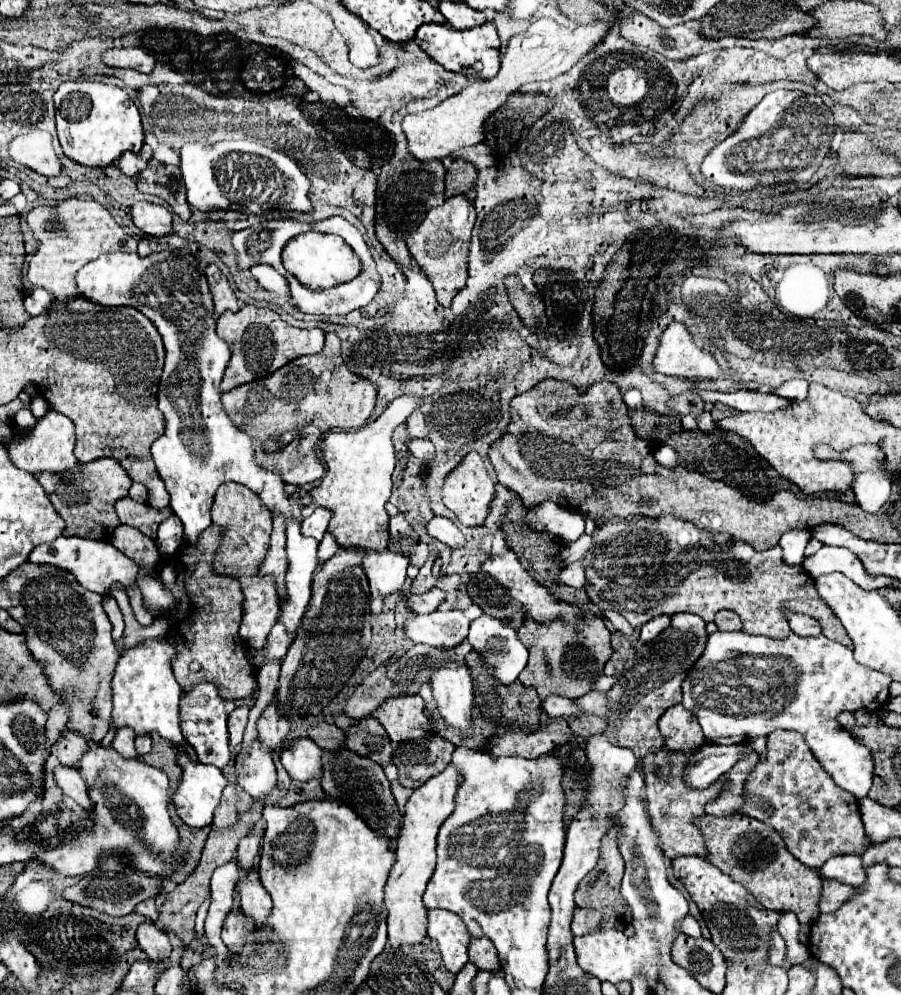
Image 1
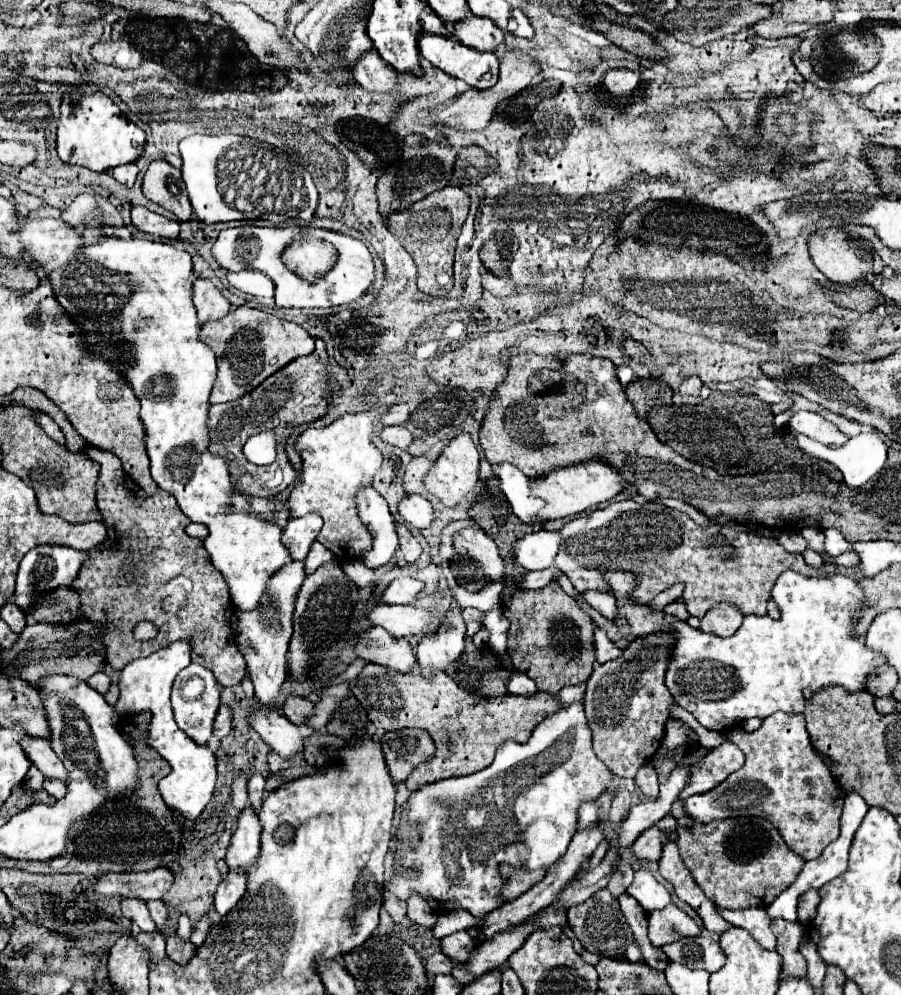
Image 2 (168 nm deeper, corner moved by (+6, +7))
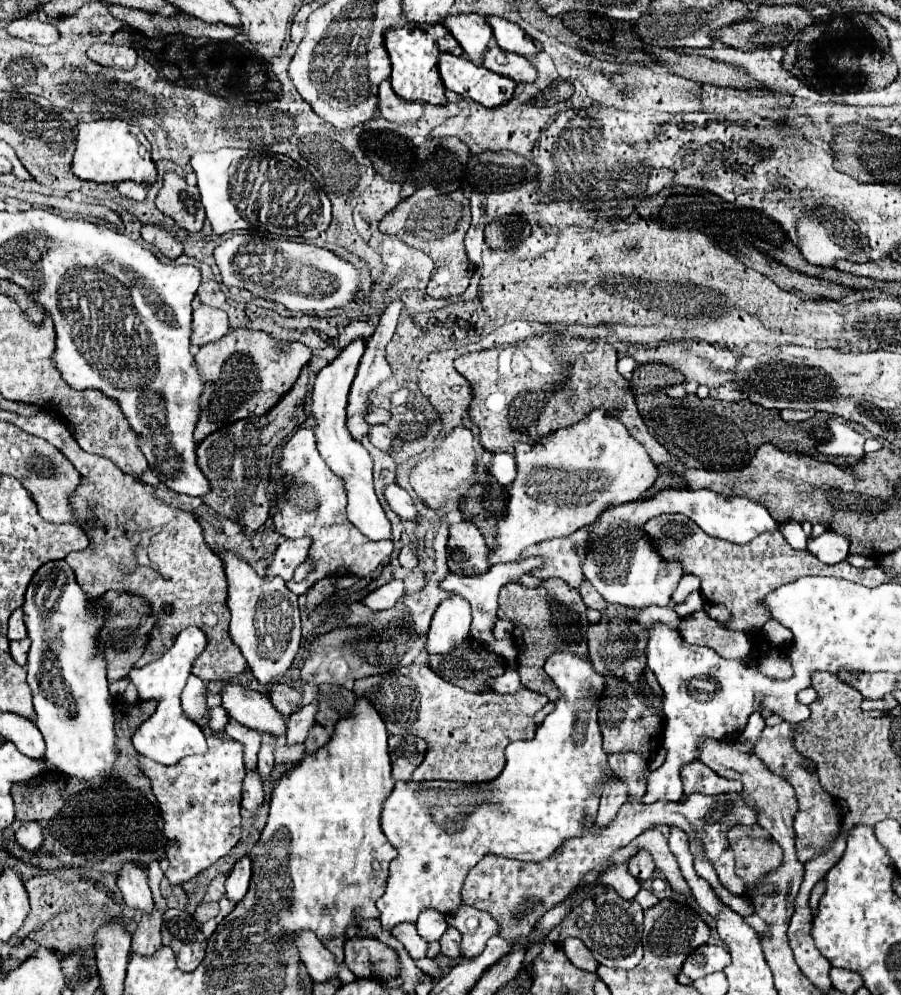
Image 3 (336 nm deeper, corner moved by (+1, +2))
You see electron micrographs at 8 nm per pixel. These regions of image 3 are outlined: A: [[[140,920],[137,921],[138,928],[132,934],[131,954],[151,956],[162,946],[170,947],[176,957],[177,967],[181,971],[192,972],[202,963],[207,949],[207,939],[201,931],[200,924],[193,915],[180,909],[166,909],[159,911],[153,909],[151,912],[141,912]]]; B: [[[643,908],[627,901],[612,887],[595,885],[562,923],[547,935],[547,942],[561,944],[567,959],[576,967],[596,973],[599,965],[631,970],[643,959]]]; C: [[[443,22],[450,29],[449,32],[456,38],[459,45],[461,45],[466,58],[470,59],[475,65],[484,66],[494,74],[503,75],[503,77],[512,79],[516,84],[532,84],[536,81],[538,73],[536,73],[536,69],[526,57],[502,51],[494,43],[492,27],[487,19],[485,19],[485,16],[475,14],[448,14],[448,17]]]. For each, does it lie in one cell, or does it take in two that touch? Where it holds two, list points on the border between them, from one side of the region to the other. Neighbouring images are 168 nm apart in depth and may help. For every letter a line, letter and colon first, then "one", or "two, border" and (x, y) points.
A: two, border (165, 912), (160, 927), (160, 941), (163, 945)
B: two, border (561, 944), (568, 936), (576, 936), (592, 953), (593, 958), (599, 964)
C: two, border (493, 43), (485, 51), (484, 58), (480, 63), (481, 65)

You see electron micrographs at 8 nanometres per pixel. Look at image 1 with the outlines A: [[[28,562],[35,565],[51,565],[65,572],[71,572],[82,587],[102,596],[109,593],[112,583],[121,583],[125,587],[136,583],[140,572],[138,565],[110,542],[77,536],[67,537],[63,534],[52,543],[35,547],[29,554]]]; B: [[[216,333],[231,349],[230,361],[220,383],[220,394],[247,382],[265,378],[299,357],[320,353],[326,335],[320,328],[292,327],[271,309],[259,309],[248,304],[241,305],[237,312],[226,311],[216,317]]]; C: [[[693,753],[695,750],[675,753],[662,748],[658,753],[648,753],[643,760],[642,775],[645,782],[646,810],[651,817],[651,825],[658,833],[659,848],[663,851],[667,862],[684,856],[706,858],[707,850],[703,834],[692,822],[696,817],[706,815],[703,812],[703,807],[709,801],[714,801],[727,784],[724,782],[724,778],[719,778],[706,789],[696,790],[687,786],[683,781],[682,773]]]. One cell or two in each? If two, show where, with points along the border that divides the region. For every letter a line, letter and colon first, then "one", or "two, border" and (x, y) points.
A: one
B: one
C: one

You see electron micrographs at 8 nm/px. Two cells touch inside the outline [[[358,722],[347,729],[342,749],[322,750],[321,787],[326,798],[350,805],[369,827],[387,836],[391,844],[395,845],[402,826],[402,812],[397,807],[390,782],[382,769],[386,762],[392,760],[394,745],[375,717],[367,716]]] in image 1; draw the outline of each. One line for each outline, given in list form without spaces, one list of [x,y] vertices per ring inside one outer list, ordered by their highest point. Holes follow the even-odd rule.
[[[367,716],[358,722],[347,729],[344,747],[359,756],[369,757],[381,766],[391,761],[394,745],[380,721]]]
[[[344,746],[339,750],[322,750],[321,762],[320,783],[326,798],[340,800],[350,805],[369,827],[387,836],[391,844],[395,845],[402,826],[402,812],[397,807],[390,789],[390,782],[385,777],[382,766],[369,757],[351,752]]]

